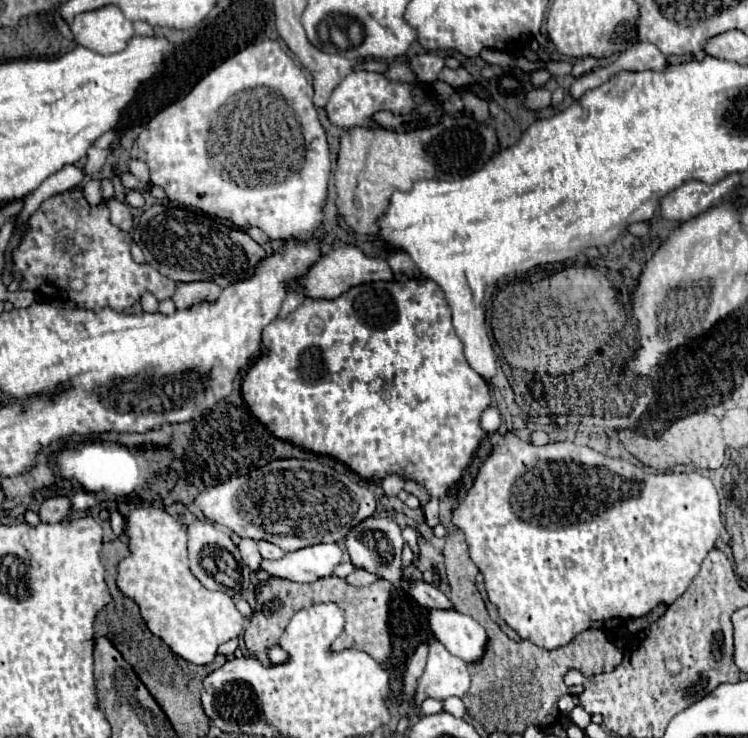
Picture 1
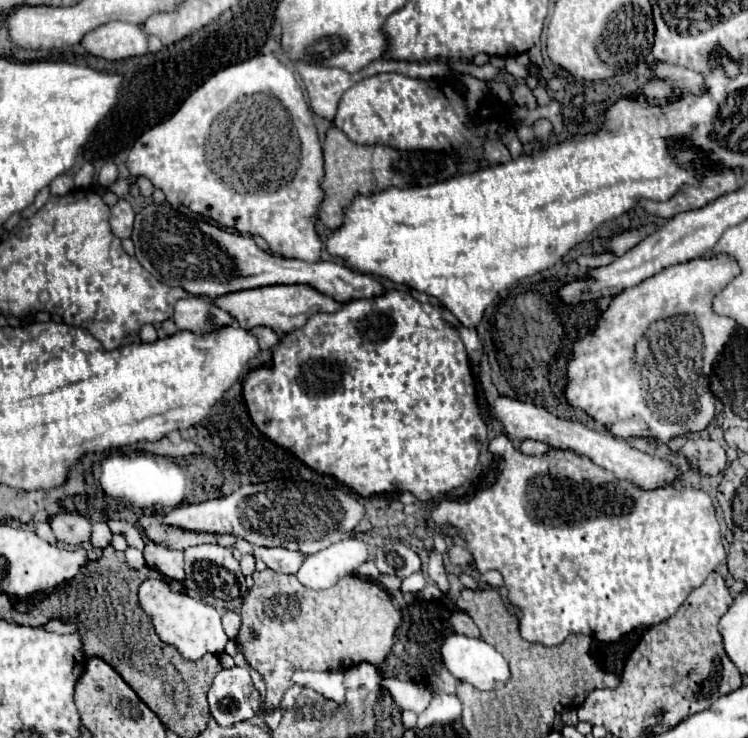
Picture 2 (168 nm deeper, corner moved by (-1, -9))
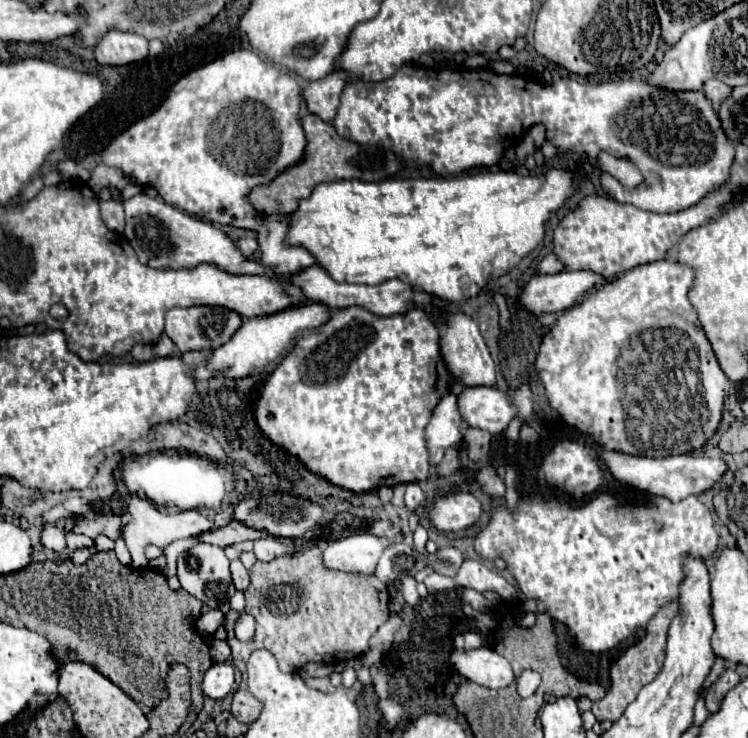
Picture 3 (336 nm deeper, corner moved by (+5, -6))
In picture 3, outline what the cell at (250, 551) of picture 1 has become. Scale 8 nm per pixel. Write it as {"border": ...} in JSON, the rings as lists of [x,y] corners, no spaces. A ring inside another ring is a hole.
{"border":[[[240,559],[230,561],[230,573],[232,573],[234,587],[236,587],[238,591],[246,591],[248,585],[250,585],[250,575],[248,575],[248,571],[246,571],[246,567],[242,565]]]}

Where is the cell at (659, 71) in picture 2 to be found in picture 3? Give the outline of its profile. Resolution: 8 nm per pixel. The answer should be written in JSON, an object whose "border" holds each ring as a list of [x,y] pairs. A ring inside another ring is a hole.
{"border":[[[712,79],[704,85],[704,93],[708,93],[708,99],[714,103],[714,105],[722,105],[728,101],[728,97],[732,95],[732,87],[724,85],[722,81],[718,79]]]}

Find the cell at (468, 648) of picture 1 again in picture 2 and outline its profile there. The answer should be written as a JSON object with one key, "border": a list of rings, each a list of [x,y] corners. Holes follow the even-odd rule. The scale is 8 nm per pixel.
{"border":[[[450,634],[444,638],[442,642],[442,660],[446,664],[446,668],[462,682],[470,682],[472,686],[476,686],[478,690],[496,690],[502,688],[510,676],[508,672],[508,664],[502,658],[502,654],[488,644],[482,638],[472,638],[472,636],[464,636],[464,634]]]}

